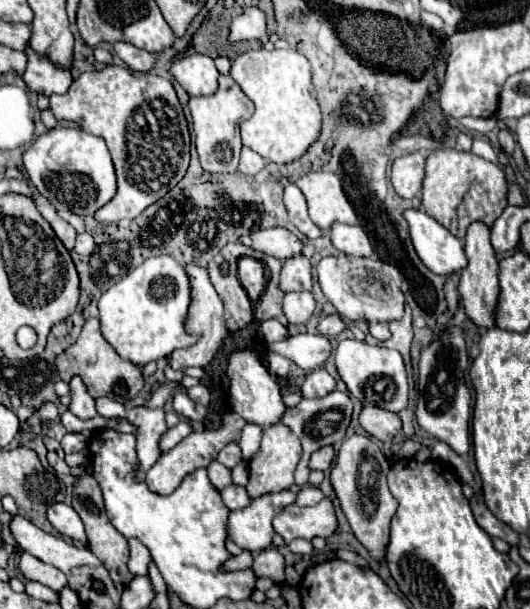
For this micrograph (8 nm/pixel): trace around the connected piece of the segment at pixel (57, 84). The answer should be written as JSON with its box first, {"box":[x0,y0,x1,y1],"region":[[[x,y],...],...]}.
{"box":[23,46,73,96],"region":[[[31,46],[25,48],[25,54],[27,54],[27,68],[23,72],[23,82],[27,84],[27,88],[43,92],[47,96],[65,94],[65,90],[73,82],[71,72],[67,68],[53,64],[47,56],[37,54]]]}

